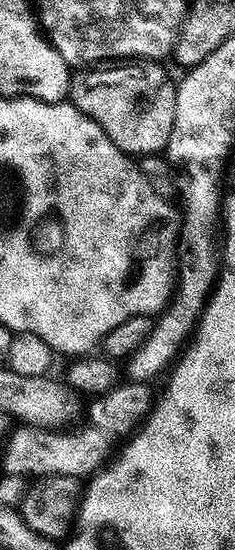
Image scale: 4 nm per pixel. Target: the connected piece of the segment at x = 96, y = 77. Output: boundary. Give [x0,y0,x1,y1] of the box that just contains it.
[68,59,177,159]

